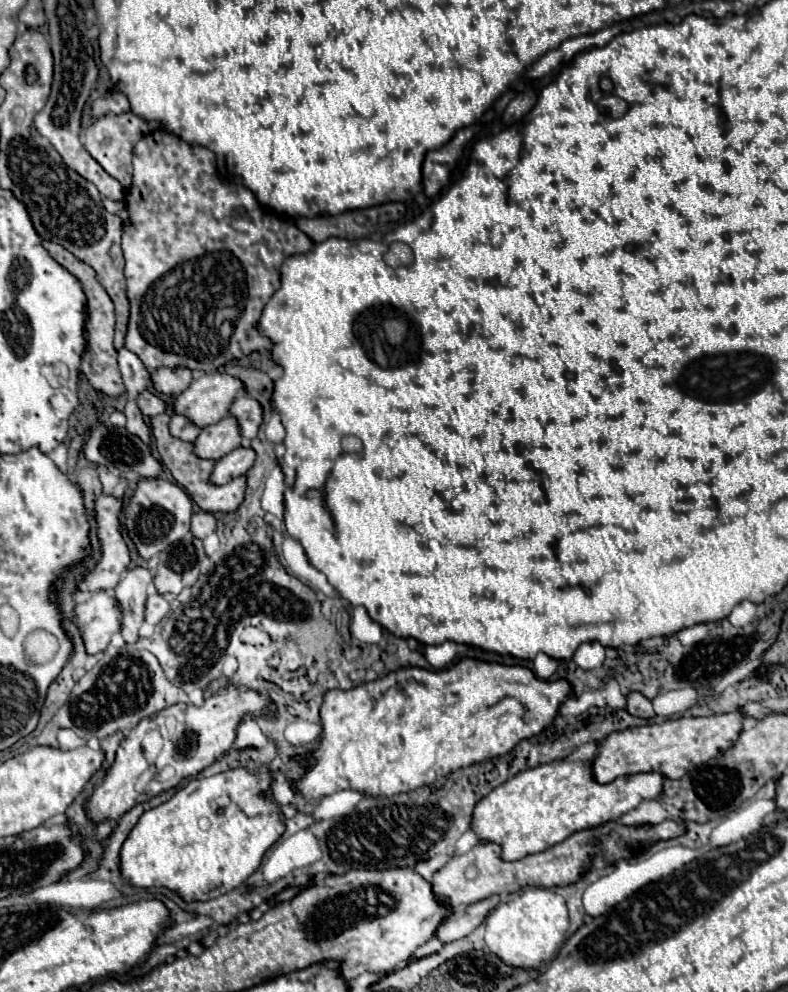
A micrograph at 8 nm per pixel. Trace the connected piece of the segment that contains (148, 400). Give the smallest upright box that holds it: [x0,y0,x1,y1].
[137,391,167,417]

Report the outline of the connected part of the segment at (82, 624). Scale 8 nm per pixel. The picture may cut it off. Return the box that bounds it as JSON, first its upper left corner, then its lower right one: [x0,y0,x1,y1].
[73,591,119,655]

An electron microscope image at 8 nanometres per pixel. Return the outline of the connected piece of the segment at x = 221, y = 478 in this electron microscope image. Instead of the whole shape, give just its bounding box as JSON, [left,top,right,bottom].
[209,447,255,485]

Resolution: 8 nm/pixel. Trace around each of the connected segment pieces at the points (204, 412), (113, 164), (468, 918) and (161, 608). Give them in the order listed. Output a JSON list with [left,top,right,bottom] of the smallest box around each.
[[173,373,241,429],[85,113,149,189],[439,895,499,943],[145,591,167,625]]

